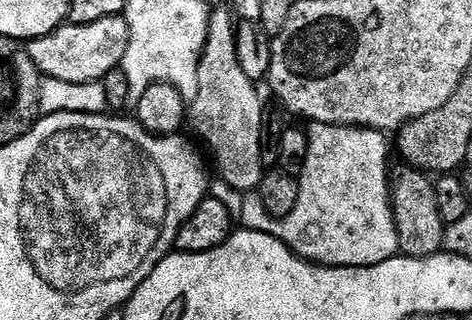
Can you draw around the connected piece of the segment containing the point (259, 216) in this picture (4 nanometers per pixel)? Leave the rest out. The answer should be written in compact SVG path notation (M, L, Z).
M311 122L306 131L308 155L298 175L297 208L293 208L289 216L274 218L265 212L258 193L244 193L242 229L265 232L281 240L304 262L320 266L376 266L396 257L399 241L389 193L388 135L382 130L367 130L364 126L334 126L324 122Z

